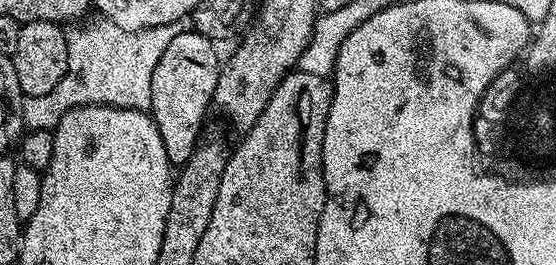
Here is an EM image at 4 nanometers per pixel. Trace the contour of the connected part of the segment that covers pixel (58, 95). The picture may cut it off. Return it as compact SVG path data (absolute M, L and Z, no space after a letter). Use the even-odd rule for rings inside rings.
M190 17L152 30L123 30L106 20L91 21L66 31L69 64L61 84L45 96L24 97L21 113L28 131L54 131L65 112L82 106L120 106L126 110L150 111L151 66L157 68L157 60L161 60L161 52L169 48L173 36L181 36L183 30L193 26Z

